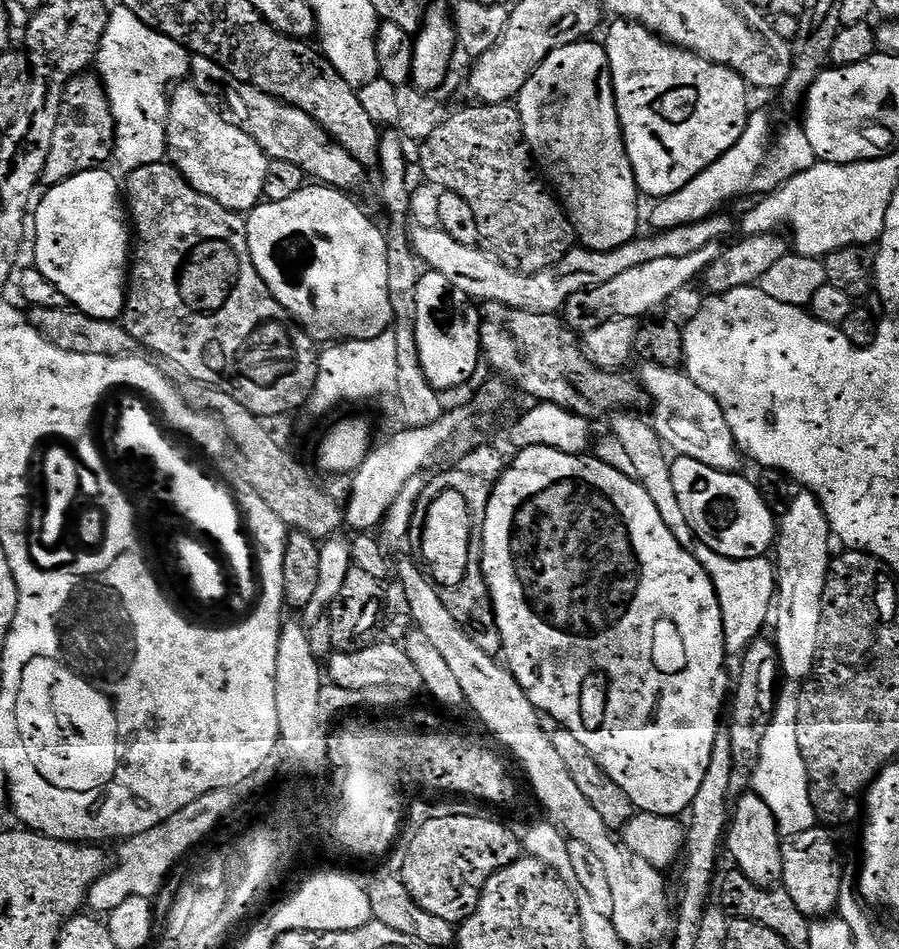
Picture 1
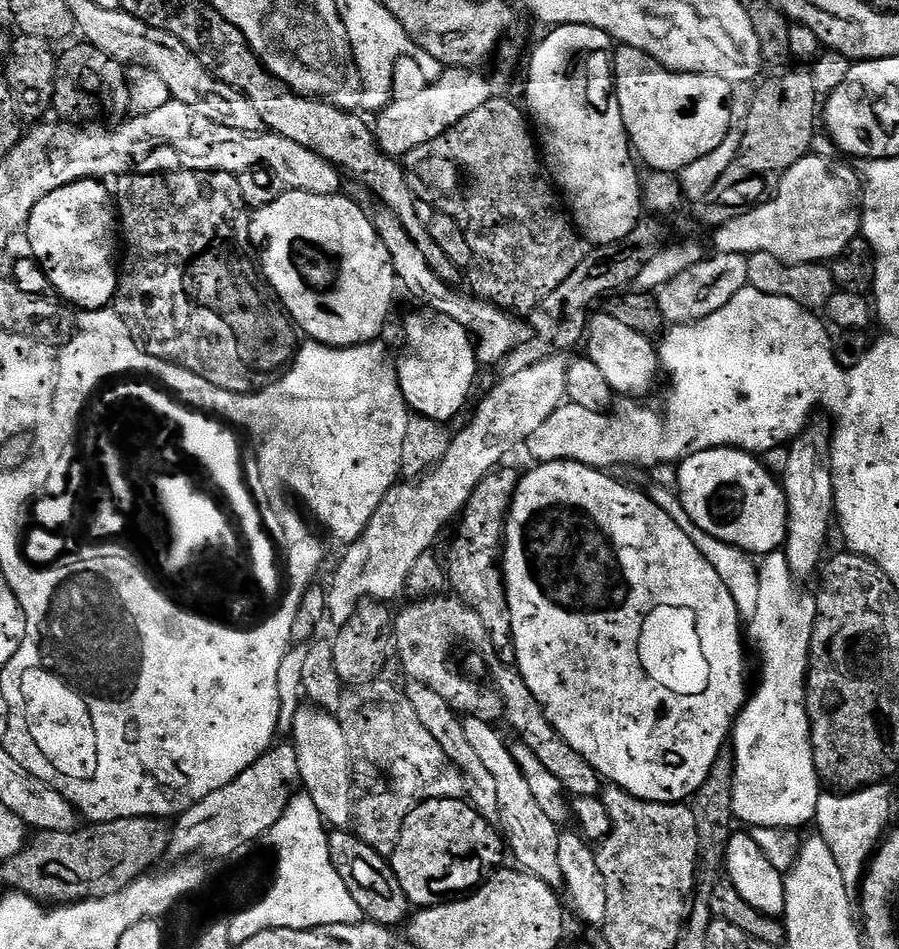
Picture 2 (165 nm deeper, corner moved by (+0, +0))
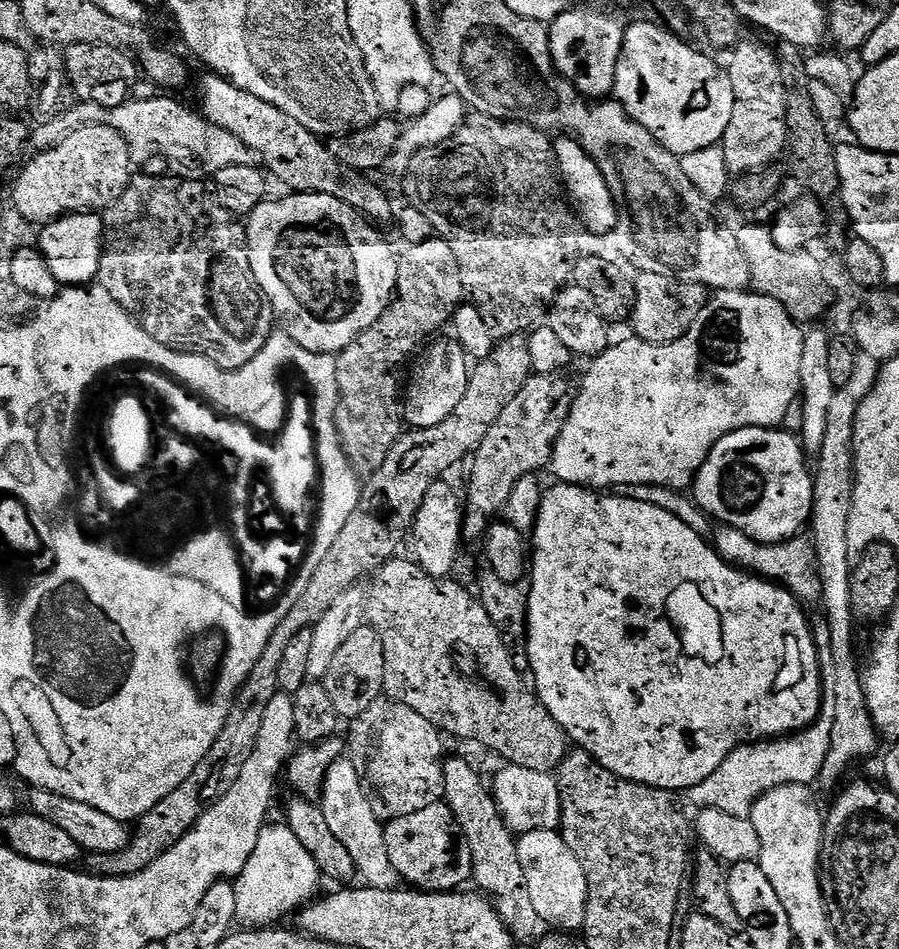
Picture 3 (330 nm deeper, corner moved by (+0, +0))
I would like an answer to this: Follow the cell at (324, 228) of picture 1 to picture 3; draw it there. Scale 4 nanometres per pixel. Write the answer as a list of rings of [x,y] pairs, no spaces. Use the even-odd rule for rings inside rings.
[[[301,192],[284,194],[281,200],[265,199],[247,217],[248,253],[254,278],[272,305],[273,313],[284,319],[297,349],[307,352],[339,354],[350,342],[370,330],[394,299],[398,278],[398,256],[375,232],[377,229],[346,202],[326,194]]]

